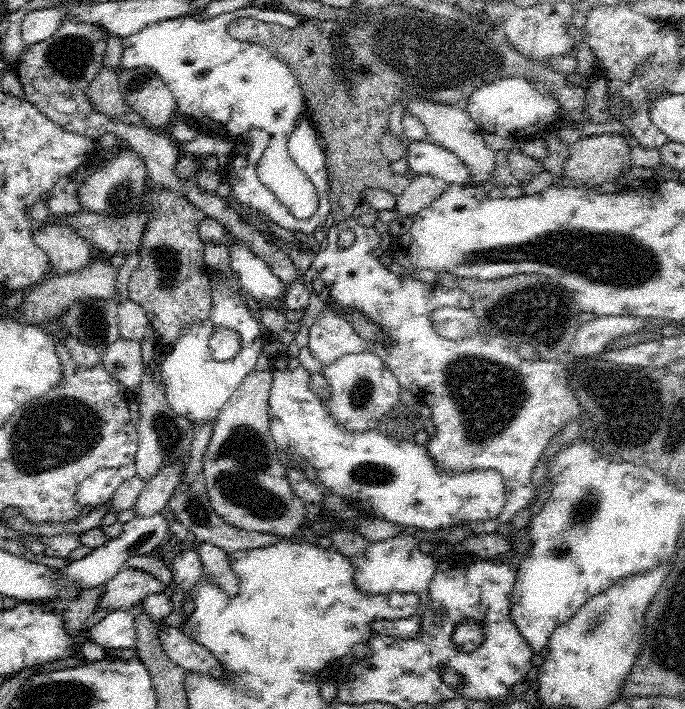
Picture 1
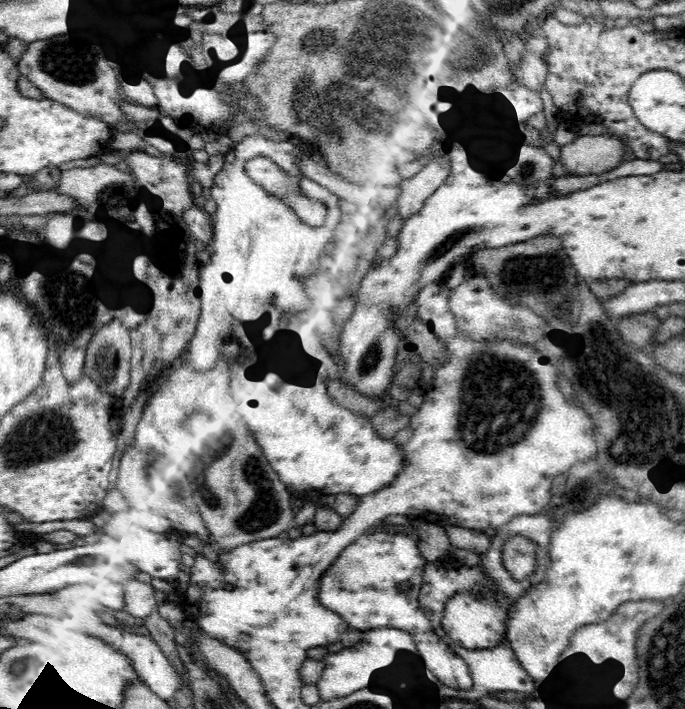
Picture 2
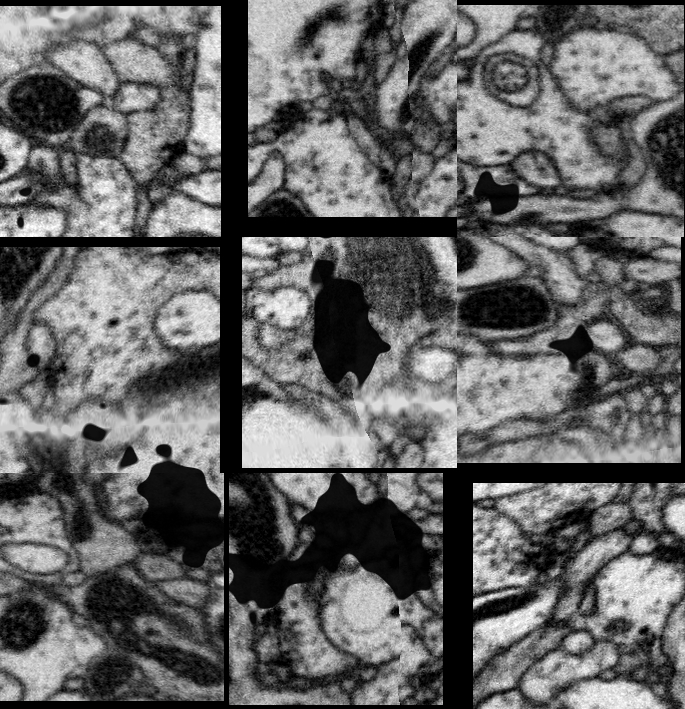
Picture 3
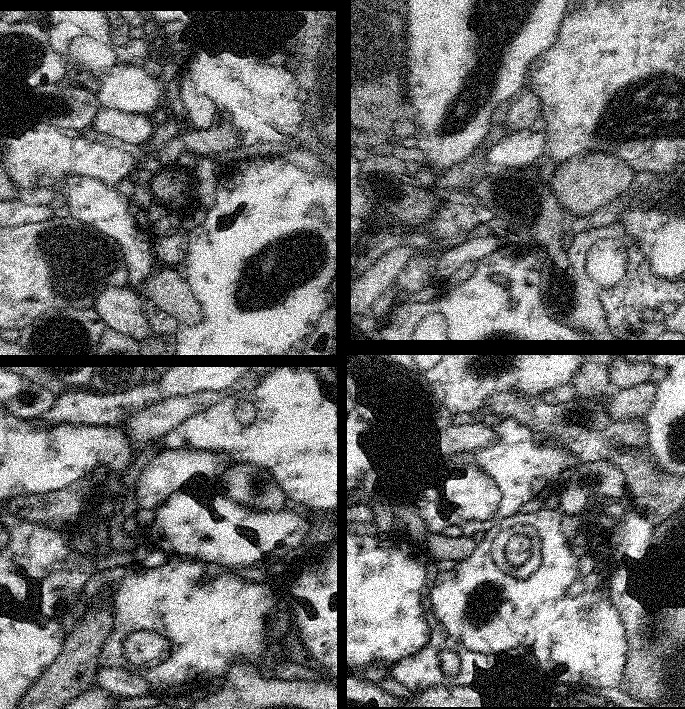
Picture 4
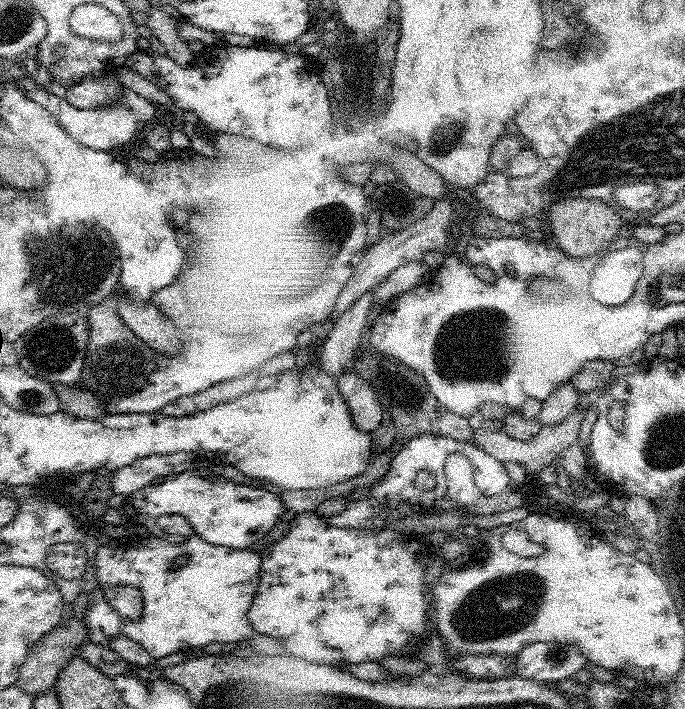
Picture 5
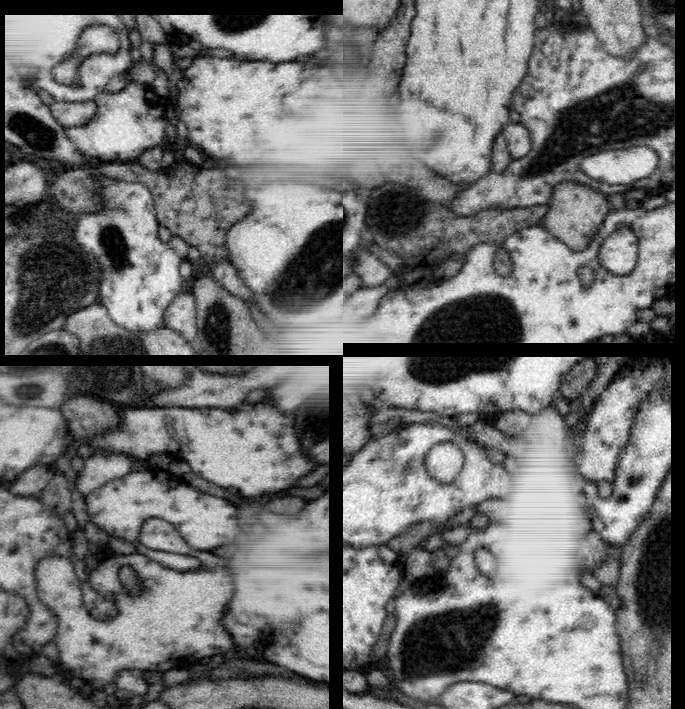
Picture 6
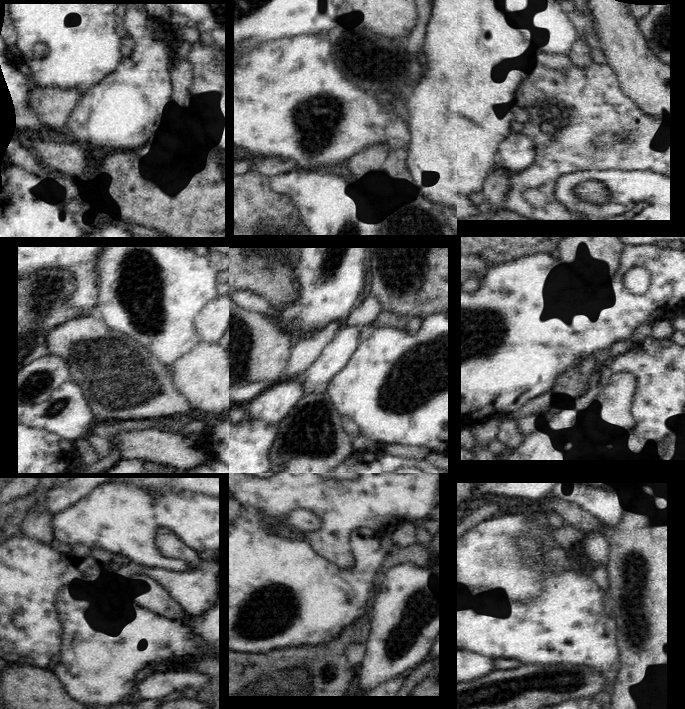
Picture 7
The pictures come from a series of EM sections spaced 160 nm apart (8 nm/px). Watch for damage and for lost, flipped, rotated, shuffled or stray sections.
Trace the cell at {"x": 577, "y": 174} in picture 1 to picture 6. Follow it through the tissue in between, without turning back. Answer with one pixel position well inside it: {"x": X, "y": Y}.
{"x": 577, "y": 211}

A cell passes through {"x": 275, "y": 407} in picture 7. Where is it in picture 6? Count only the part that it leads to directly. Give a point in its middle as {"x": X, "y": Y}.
{"x": 289, "y": 396}

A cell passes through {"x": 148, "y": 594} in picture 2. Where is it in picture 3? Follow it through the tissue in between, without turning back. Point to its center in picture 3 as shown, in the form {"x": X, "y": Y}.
{"x": 541, "y": 682}

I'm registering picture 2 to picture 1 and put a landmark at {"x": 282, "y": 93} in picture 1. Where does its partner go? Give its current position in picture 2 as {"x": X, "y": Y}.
{"x": 268, "y": 109}

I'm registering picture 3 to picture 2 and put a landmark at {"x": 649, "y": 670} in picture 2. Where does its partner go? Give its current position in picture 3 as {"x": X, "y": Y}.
{"x": 659, "y": 160}

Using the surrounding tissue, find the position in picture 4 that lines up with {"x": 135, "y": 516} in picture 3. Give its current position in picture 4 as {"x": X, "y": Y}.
{"x": 596, "y": 277}

